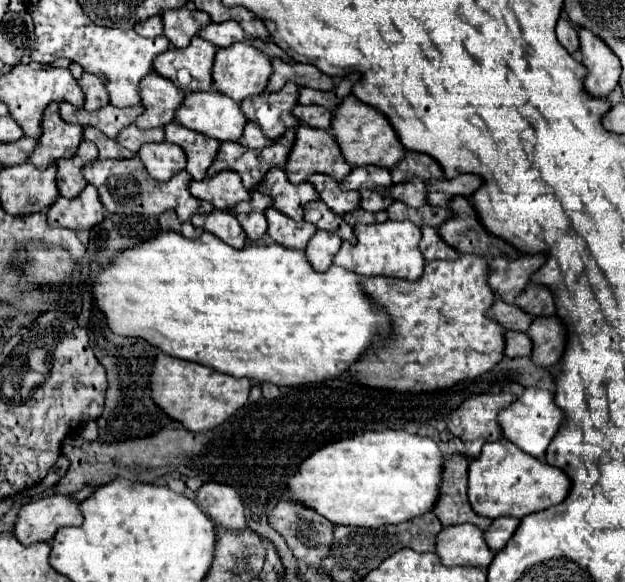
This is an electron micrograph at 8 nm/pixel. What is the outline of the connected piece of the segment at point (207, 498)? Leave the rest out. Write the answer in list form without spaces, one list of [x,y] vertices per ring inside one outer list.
[[[207,482],[197,492],[197,502],[203,508],[203,512],[215,520],[215,526],[241,532],[247,528],[247,518],[243,512],[243,504],[239,494],[225,484]]]

